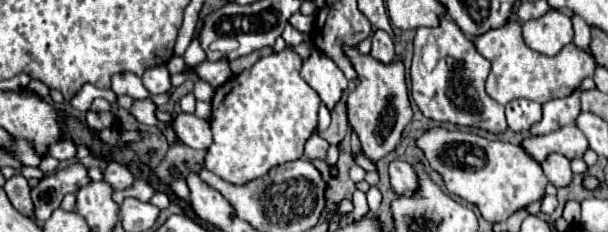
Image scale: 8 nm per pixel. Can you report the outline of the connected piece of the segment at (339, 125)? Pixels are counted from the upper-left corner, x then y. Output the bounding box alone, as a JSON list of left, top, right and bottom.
[317,101,347,145]

